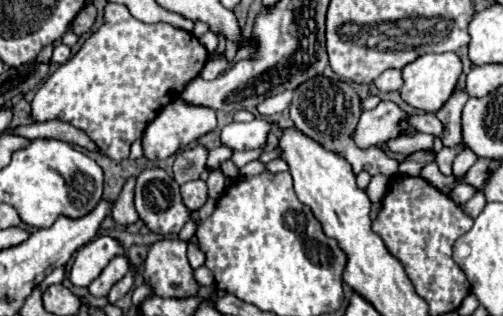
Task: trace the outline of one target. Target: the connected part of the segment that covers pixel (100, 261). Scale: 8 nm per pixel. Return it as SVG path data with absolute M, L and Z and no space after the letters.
M100 236L92 242L88 242L84 248L80 248L74 256L72 268L70 268L70 282L74 286L88 286L92 280L98 278L98 274L108 266L108 262L118 256L120 252L126 254L124 246L110 238L110 236Z

